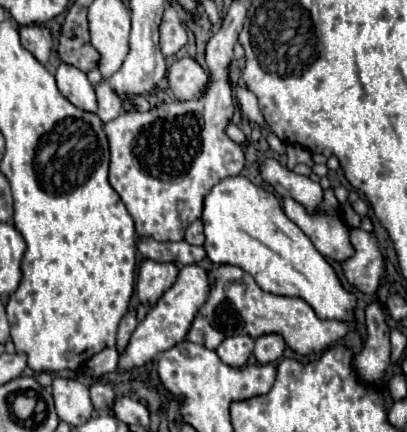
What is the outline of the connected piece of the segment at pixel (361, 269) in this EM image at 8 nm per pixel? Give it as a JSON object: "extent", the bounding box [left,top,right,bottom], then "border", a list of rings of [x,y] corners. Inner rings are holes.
{"extent":[342,228,384,294],"border":[[[350,228],[350,242],[354,248],[352,258],[344,260],[342,272],[350,286],[364,294],[376,294],[380,286],[384,258],[378,250],[378,242],[370,232]]]}

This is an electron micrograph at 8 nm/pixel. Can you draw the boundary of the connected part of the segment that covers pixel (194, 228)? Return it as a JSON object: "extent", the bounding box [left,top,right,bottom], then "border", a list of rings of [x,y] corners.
{"extent":[184,220,204,246],"border":[[[194,220],[188,230],[186,230],[186,238],[184,238],[188,244],[194,244],[194,246],[202,246],[204,244],[204,224],[202,220]]]}

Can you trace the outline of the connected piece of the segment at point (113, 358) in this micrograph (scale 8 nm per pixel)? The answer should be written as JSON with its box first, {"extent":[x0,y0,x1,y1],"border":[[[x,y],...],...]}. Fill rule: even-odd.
{"extent":[84,347,118,378],"border":[[[107,347],[86,362],[84,373],[98,378],[104,373],[116,372],[118,371],[118,358],[116,347]]]}

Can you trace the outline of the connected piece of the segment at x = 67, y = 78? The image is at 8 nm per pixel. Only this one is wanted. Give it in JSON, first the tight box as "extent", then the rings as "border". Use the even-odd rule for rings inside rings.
{"extent":[56,64,98,112],"border":[[[60,64],[60,68],[56,70],[56,82],[58,82],[58,90],[62,92],[62,96],[70,100],[76,108],[84,112],[98,110],[94,86],[88,82],[84,72],[80,72],[78,68],[70,64]]]}

